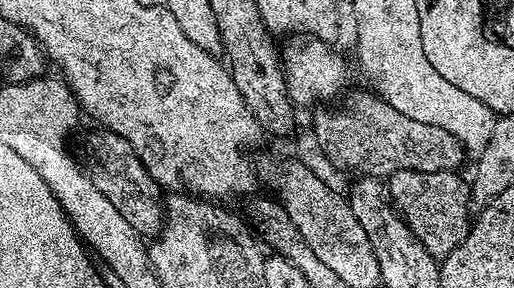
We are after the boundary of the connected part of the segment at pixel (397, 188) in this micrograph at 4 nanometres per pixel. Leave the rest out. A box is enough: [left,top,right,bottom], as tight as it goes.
[387,170,470,258]

